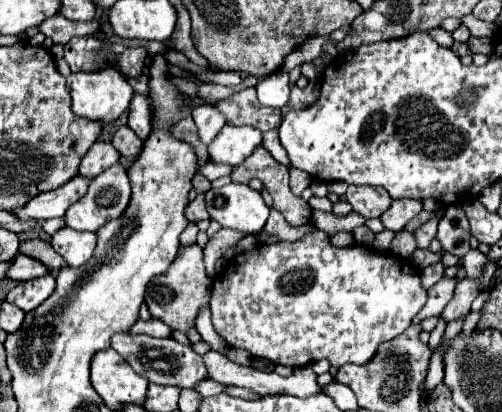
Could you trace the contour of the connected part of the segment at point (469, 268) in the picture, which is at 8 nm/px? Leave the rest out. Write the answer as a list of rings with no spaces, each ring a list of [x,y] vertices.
[[[470,249],[464,257],[462,257],[462,265],[464,265],[464,271],[468,277],[476,279],[480,277],[480,267],[484,267],[486,263],[486,255],[480,253],[478,249]]]

